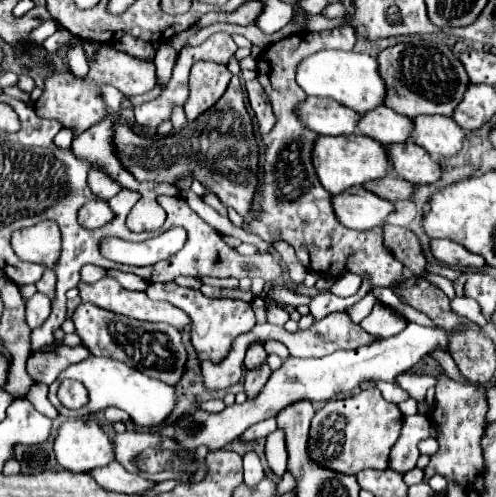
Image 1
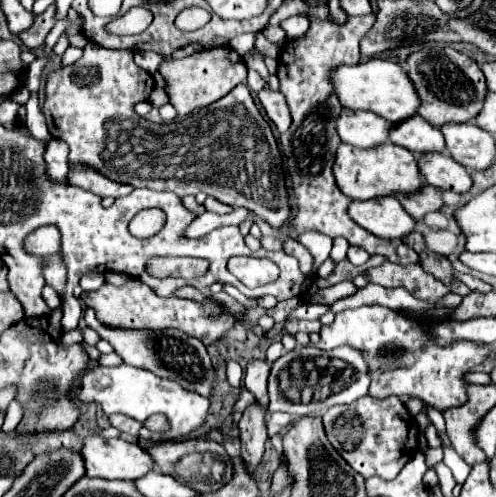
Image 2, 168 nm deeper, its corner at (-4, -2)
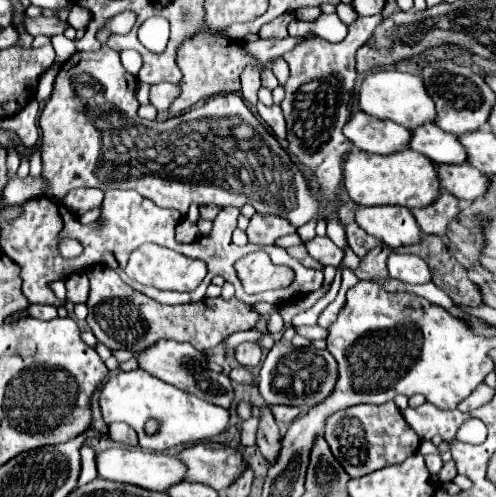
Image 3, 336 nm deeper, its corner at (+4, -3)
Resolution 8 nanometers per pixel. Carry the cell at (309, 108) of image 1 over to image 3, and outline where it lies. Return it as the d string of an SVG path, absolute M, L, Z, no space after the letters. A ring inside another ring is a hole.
M354 112L344 124L344 136L364 152L372 154L392 154L408 144L410 130L394 124L392 120L380 120L364 112Z

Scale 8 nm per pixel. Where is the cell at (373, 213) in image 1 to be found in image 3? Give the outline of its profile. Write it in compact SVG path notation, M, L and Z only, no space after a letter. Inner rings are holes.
M358 208L356 224L370 236L382 240L390 248L400 248L420 240L422 230L418 228L412 212L408 208ZM384 236L384 238L382 238ZM402 236L402 238L386 238Z

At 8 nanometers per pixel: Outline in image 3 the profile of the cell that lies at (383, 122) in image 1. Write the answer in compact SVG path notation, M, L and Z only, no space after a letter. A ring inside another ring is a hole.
M422 124L412 130L412 144L408 148L424 152L424 156L432 156L438 164L462 164L466 160L466 152L458 142L458 136L440 130L436 124Z

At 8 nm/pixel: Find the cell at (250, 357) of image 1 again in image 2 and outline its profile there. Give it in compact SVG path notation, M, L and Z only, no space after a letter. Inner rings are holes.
M250 361L248 367L246 367L246 373L244 373L244 387L256 397L256 401L262 405L262 407L268 407L268 391L266 391L266 383L268 383L268 363L266 361Z

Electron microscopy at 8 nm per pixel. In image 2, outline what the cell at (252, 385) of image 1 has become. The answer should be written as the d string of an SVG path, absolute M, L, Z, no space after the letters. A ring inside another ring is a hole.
M254 403L242 413L242 419L238 423L240 427L240 441L242 441L242 455L244 467L248 473L254 473L254 469L260 465L260 459L264 455L264 445L268 439L266 433L266 415L264 407Z

